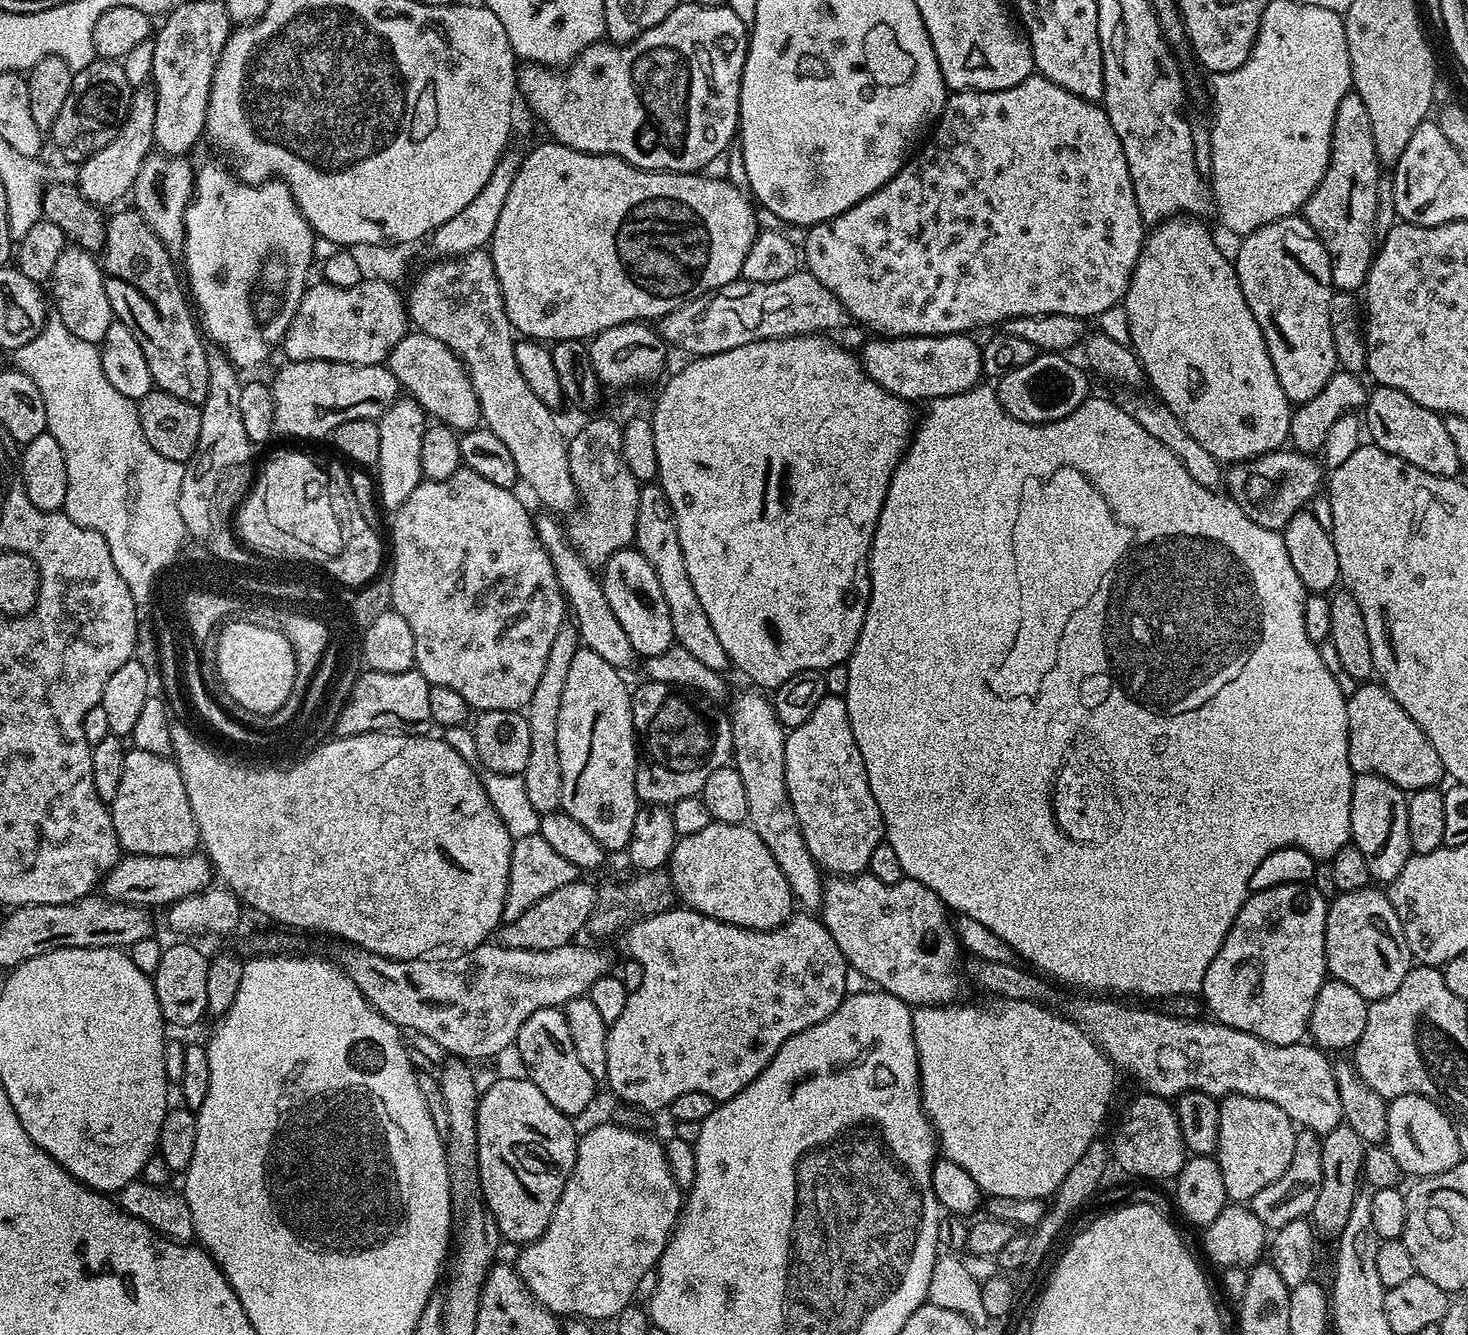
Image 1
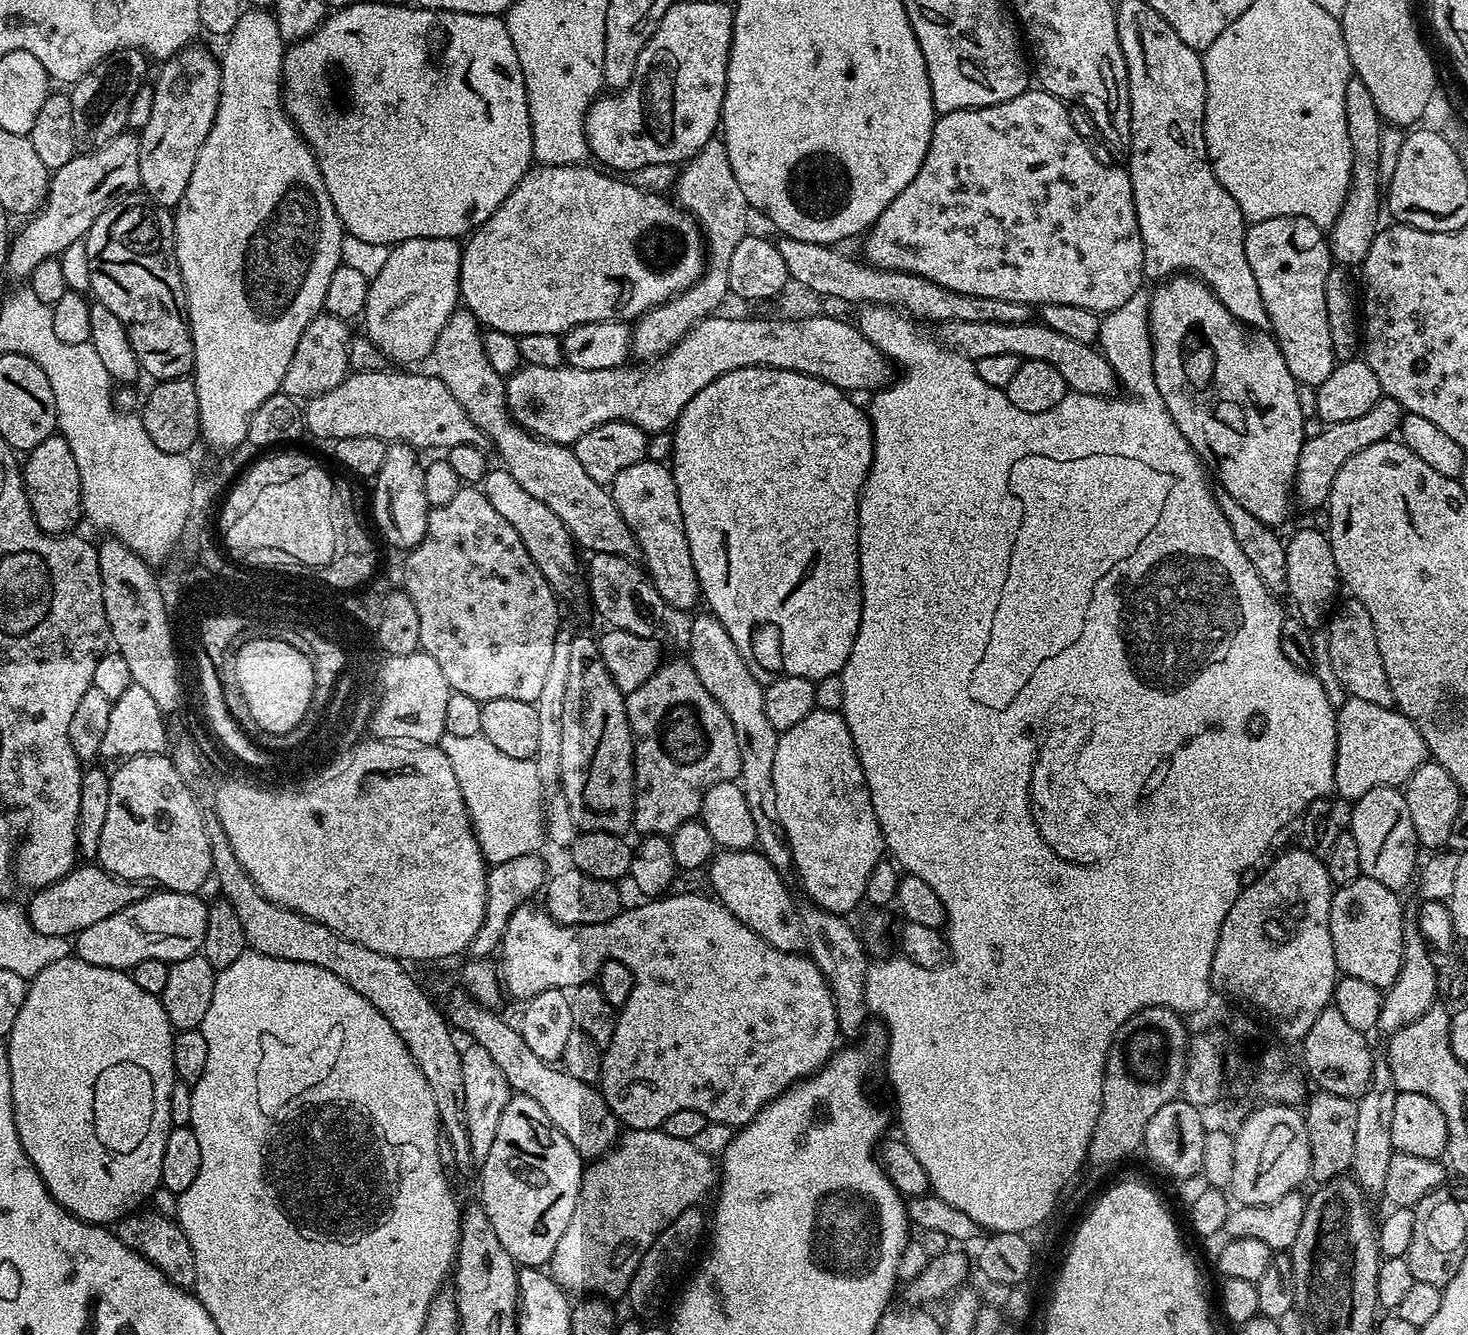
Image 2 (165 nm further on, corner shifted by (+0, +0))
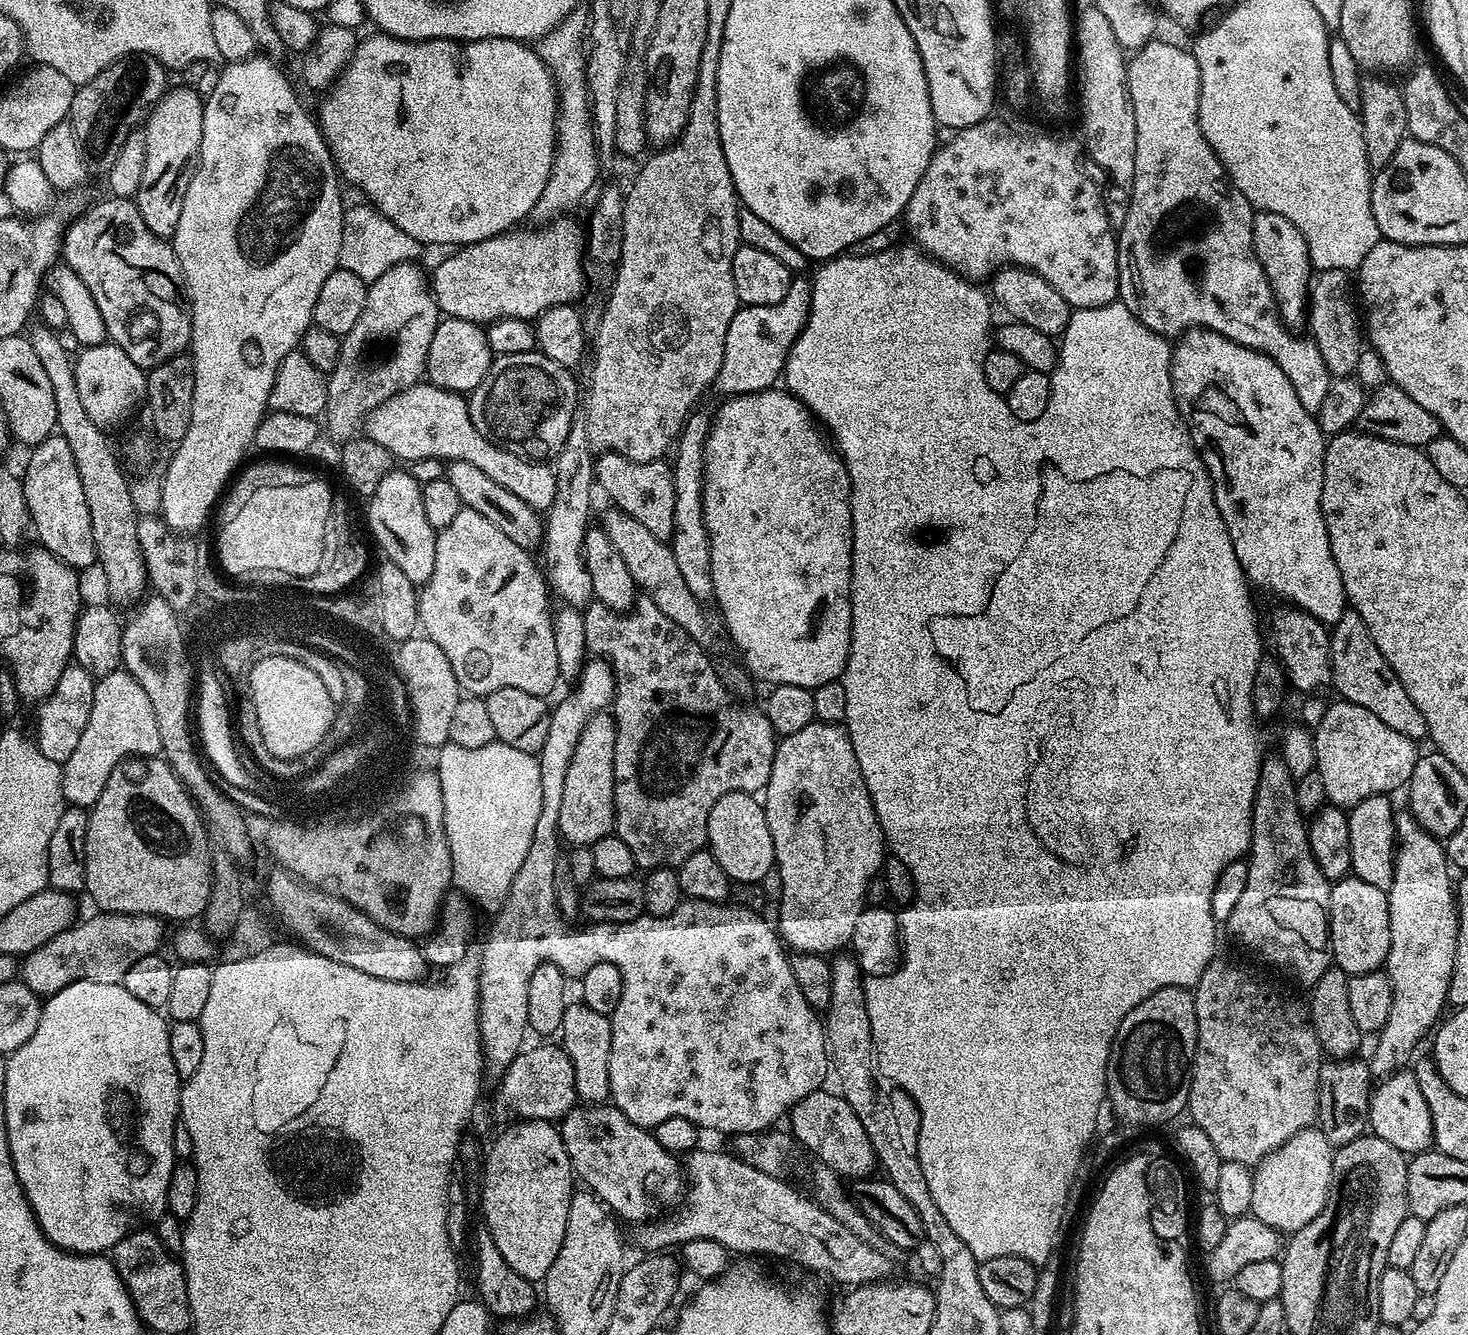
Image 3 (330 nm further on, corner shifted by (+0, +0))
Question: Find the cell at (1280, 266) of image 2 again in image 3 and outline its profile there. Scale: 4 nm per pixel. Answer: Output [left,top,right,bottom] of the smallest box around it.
[1252,211,1314,330]

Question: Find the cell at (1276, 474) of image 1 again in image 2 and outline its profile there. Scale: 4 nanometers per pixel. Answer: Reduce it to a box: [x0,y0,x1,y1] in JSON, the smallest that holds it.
[1294,395,1402,509]

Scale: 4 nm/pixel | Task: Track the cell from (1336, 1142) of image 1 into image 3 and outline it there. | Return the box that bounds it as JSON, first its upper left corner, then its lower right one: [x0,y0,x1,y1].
[1316,1058,1374,1146]

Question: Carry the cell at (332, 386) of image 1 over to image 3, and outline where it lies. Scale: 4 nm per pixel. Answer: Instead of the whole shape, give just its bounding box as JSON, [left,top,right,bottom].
[363,382,555,514]

